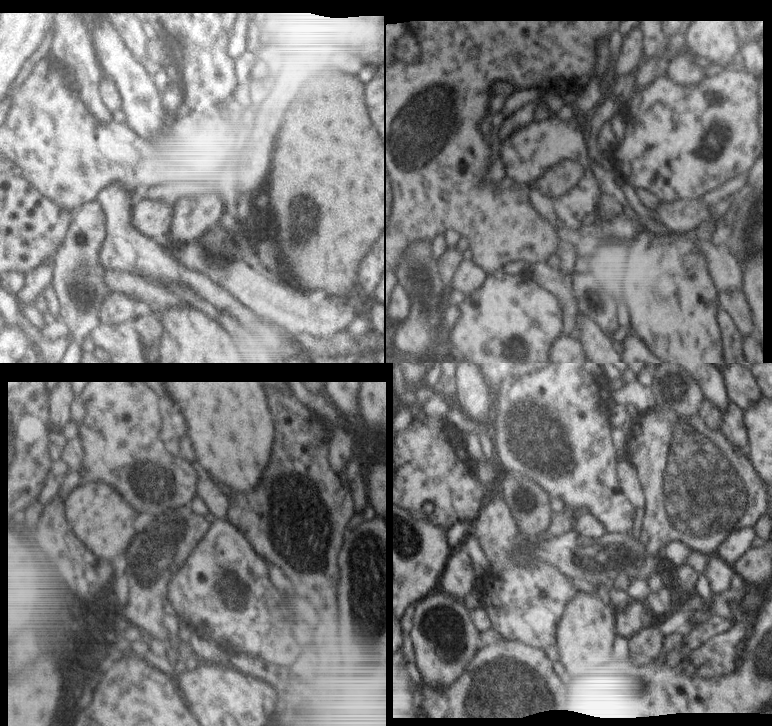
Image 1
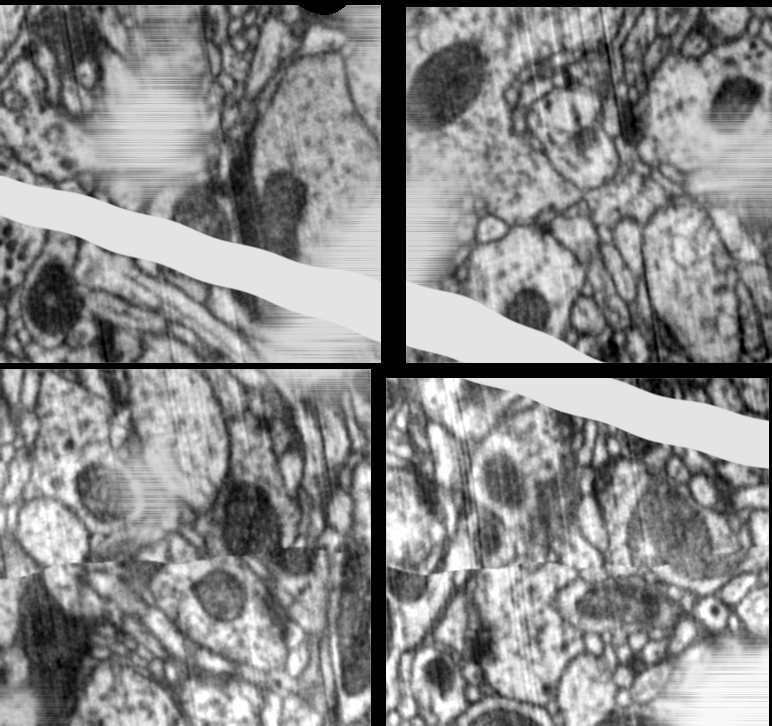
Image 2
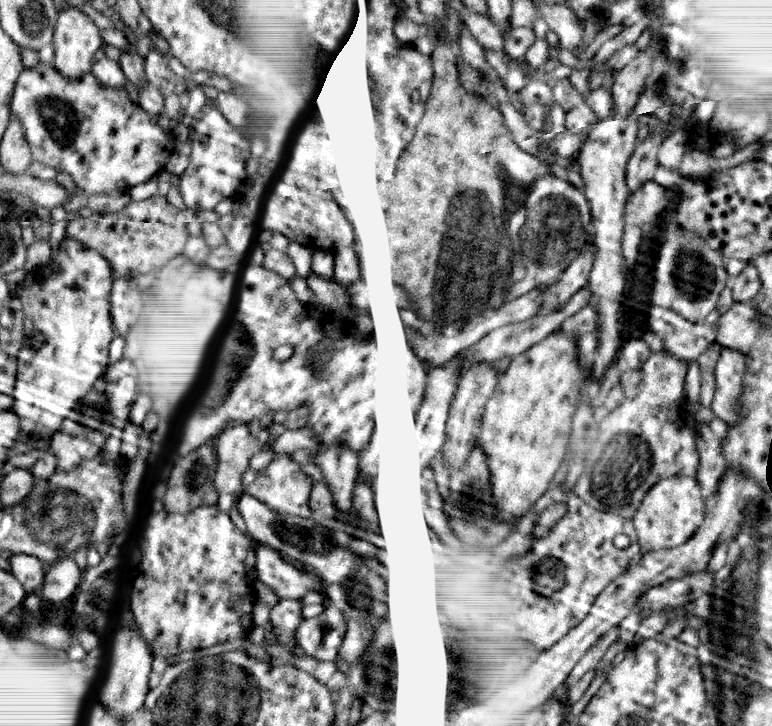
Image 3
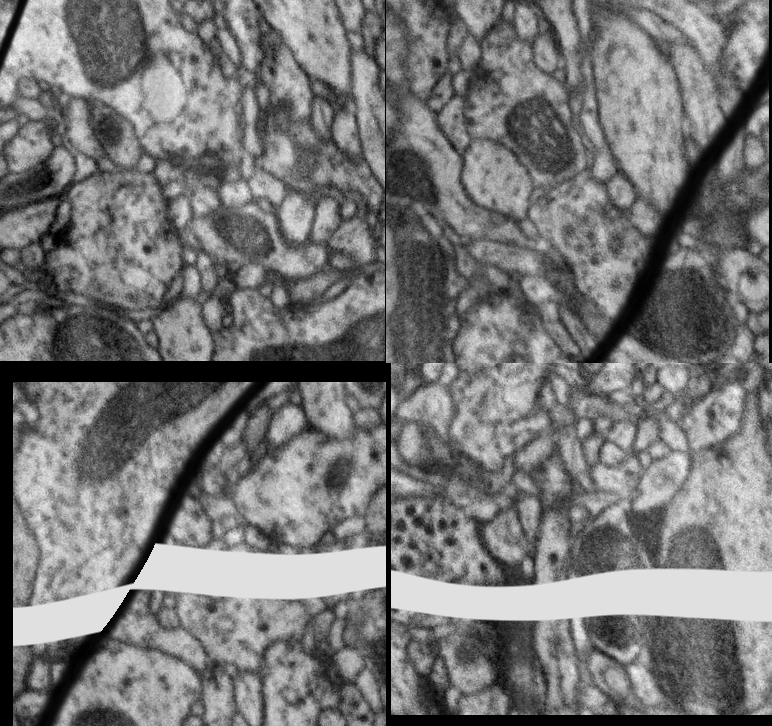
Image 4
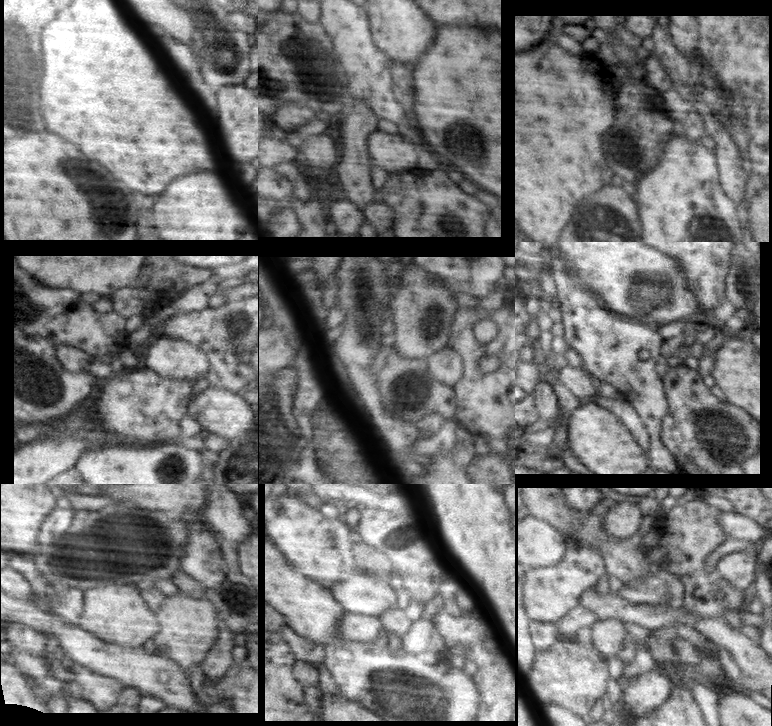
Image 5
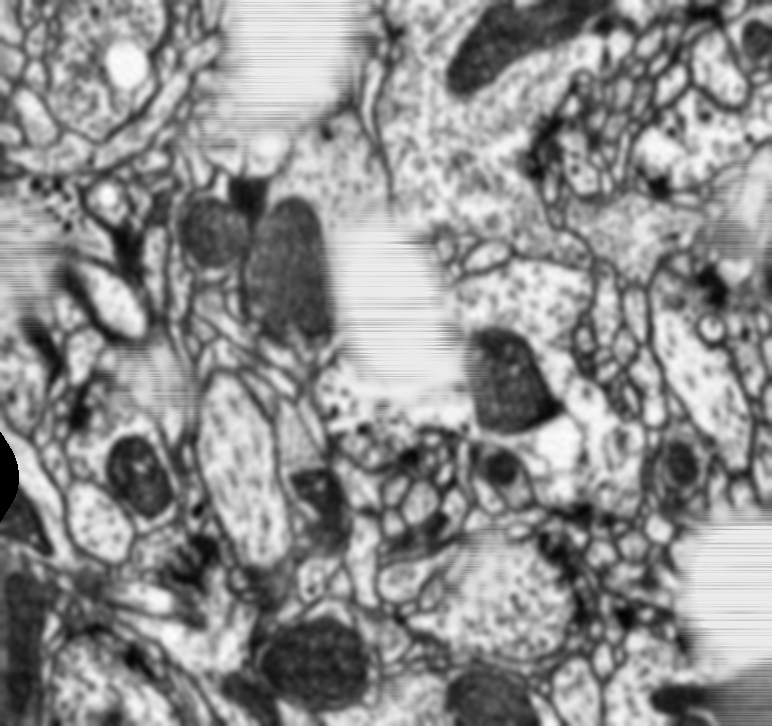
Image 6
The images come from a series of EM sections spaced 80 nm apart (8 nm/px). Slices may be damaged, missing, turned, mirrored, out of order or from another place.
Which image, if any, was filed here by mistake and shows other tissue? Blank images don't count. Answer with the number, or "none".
5

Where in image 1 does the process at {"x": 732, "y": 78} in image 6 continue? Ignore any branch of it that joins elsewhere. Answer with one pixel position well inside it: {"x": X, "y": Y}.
{"x": 710, "y": 35}

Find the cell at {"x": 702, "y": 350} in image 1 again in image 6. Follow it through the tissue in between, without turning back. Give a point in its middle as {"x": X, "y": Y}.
{"x": 703, "y": 377}

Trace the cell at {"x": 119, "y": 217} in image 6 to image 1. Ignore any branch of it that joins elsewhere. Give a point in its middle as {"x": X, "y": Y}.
{"x": 155, "y": 218}

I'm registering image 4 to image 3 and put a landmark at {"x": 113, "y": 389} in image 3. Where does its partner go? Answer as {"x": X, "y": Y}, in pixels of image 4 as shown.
{"x": 249, "y": 21}

